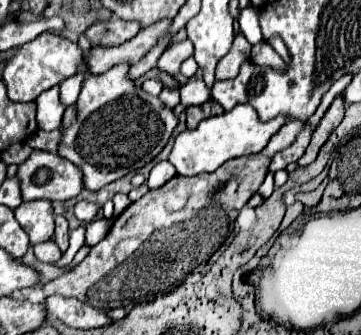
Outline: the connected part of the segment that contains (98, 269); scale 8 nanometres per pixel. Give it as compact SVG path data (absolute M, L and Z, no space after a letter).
M290 120L258 154L232 158L214 172L196 176L176 174L164 186L148 190L116 218L106 238L98 242L72 272L44 284L44 296L60 294L108 310L154 300L158 294L180 286L190 274L202 272L210 256L228 238L230 224L236 220L240 208L258 192L268 174L272 156L292 146L306 126L306 122Z

